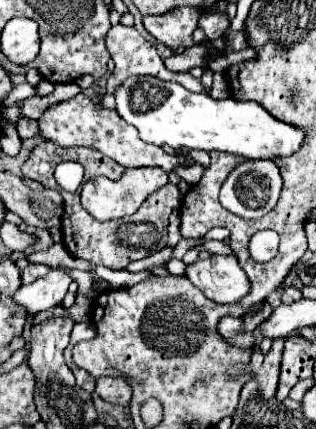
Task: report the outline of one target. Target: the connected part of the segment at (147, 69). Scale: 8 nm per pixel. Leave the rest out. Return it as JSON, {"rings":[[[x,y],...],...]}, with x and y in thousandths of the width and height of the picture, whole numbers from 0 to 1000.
{"rings":[[[386,56],[354,61],[348,75],[342,75],[342,89],[335,89],[335,112],[342,112],[342,121],[348,121],[348,135],[354,135],[361,149],[367,149],[361,163],[354,163],[354,177],[342,182],[342,219],[354,219],[361,205],[367,205],[367,196],[380,196],[386,186],[399,186],[405,177],[443,177],[443,172],[500,177],[506,186],[551,186],[551,191],[576,196],[582,205],[595,205],[595,210],[608,210],[608,214],[646,214],[639,191],[620,186],[620,182],[608,182],[595,168],[538,168],[538,163],[519,154],[513,135],[500,131],[494,112],[487,112],[462,89],[449,89],[430,65],[405,65],[405,61],[386,61]]]}

